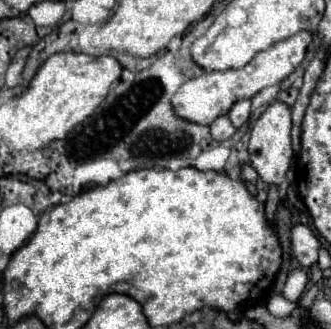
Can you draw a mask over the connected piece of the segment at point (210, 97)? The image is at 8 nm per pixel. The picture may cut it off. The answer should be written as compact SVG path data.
M301 30L299 34L295 34L295 36L287 38L287 40L281 40L277 44L273 44L271 48L259 52L243 68L229 68L229 70L223 70L223 72L211 70L211 72L201 74L199 78L187 80L179 88L179 94L175 94L175 98L171 100L173 106L175 106L175 112L181 118L187 118L189 122L211 124L221 114L227 114L237 100L241 100L241 98L253 98L263 88L267 88L271 84L279 84L281 80L285 80L303 62L305 52L307 52L309 44L313 42L313 36L315 34L309 32L309 30Z

